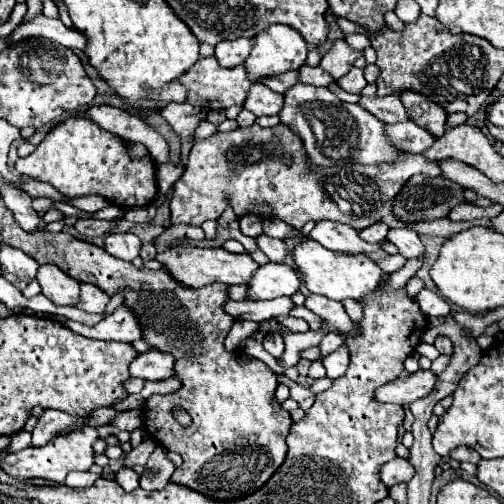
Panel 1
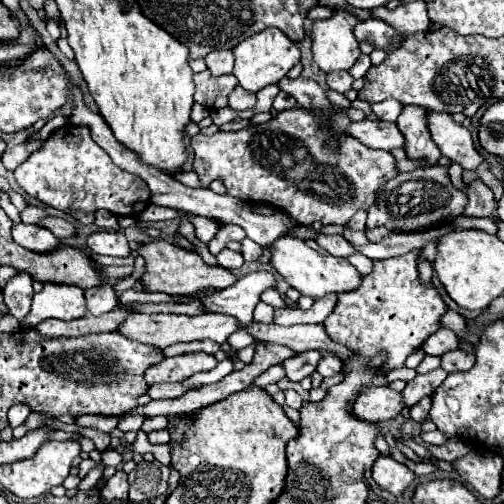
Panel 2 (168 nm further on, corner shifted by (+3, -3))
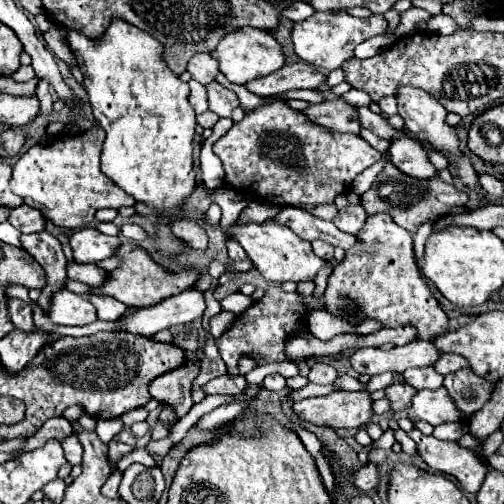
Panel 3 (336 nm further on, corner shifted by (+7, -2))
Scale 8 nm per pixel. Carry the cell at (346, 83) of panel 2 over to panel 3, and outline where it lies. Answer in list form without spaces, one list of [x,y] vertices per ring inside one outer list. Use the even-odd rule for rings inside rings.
[[[298,61],[298,63],[286,63],[272,75],[252,79],[244,83],[244,87],[254,95],[270,97],[292,89],[316,89],[322,83],[326,83],[326,77],[320,71],[316,71],[312,65],[304,61]]]

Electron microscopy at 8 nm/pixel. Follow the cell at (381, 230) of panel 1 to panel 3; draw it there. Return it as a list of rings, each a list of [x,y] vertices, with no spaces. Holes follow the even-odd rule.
[[[386,163],[386,167],[382,169],[382,173],[376,177],[376,181],[372,183],[372,187],[360,197],[360,203],[364,207],[364,211],[368,215],[374,213],[388,213],[392,215],[394,223],[398,223],[400,227],[408,229],[408,231],[416,231],[424,221],[428,219],[438,219],[448,215],[448,211],[456,205],[466,205],[468,197],[466,193],[458,191],[452,183],[444,183],[442,179],[434,177],[428,181],[418,181],[412,179],[408,175],[404,175],[402,171],[398,171],[392,163]],[[440,187],[444,191],[440,191]]]

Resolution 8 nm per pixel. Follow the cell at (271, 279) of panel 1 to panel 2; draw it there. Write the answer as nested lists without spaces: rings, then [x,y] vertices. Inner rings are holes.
[[[256,270],[240,278],[236,284],[206,296],[204,306],[210,312],[230,314],[242,324],[248,324],[248,320],[252,320],[254,306],[260,302],[260,296],[270,288],[276,288],[276,276],[266,270]]]

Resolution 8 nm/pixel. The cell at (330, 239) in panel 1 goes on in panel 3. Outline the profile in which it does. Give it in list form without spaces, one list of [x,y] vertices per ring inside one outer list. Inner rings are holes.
[[[320,239],[312,241],[312,251],[316,251],[316,255],[320,259],[324,259],[324,261],[334,261],[334,255],[332,255],[334,247],[330,243],[326,243],[326,241],[320,241]]]

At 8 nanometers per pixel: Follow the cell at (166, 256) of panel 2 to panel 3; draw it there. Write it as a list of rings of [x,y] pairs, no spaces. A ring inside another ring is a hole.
[[[124,241],[116,249],[116,255],[120,257],[120,265],[108,273],[106,281],[100,287],[96,287],[96,289],[92,287],[90,295],[110,295],[128,307],[144,309],[144,307],[152,307],[152,305],[160,303],[162,299],[178,295],[180,291],[186,291],[196,281],[196,271],[186,271],[186,273],[178,273],[178,275],[166,273],[158,263],[154,263],[148,257],[148,253],[142,247],[134,245],[132,241]]]

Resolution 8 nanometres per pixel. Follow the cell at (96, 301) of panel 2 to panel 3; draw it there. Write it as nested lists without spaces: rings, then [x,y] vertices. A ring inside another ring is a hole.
[[[90,295],[90,303],[96,307],[98,319],[102,319],[102,321],[116,321],[128,311],[128,307],[124,303],[116,301],[112,297],[94,297],[94,295]]]

